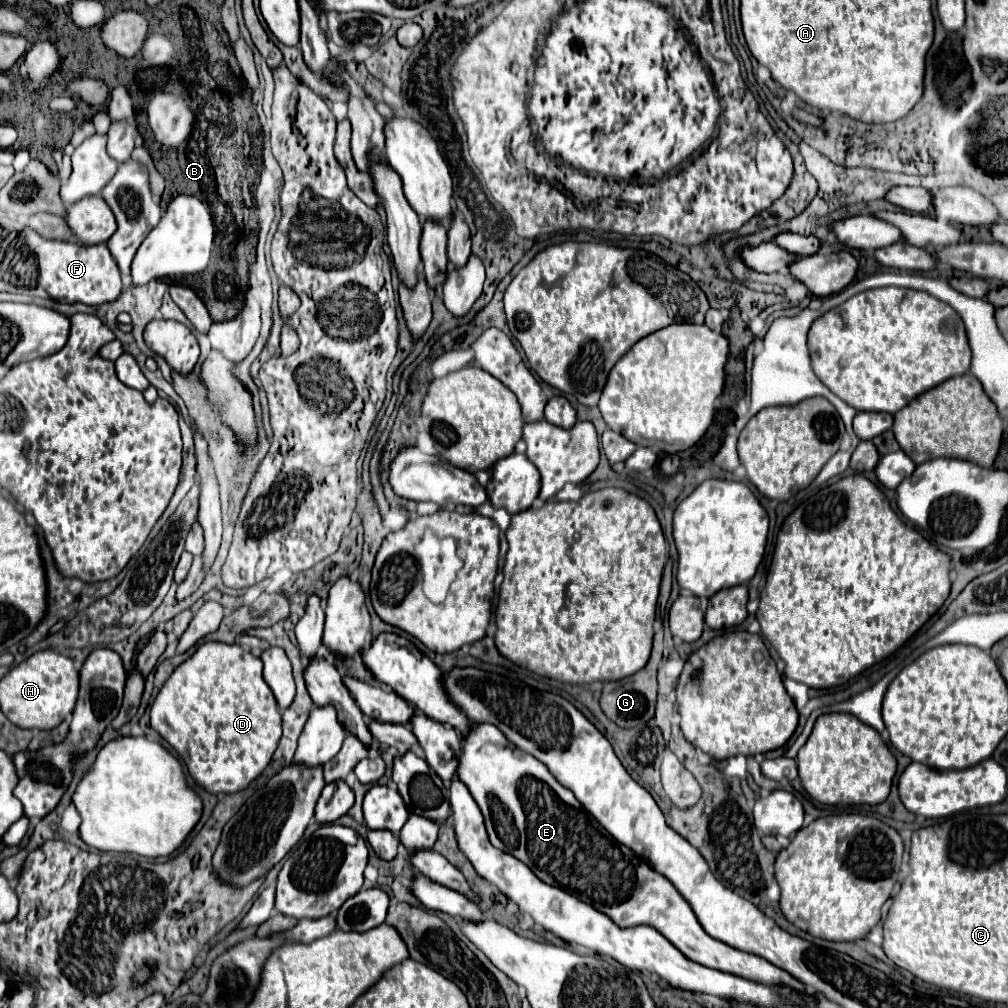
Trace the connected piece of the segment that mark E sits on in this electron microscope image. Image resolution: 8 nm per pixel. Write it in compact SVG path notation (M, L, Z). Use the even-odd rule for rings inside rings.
M472 724L470 732L462 736L456 776L468 786L482 810L492 846L522 860L542 882L558 886L582 902L592 904L620 928L638 924L656 928L680 948L686 958L702 966L766 986L790 984L790 988L802 988L802 992L806 992L800 980L768 960L708 936L690 904L668 878L654 872L648 862L636 856L628 846L616 842L542 762L516 748L494 724ZM496 802L500 802L500 806L496 806Z

